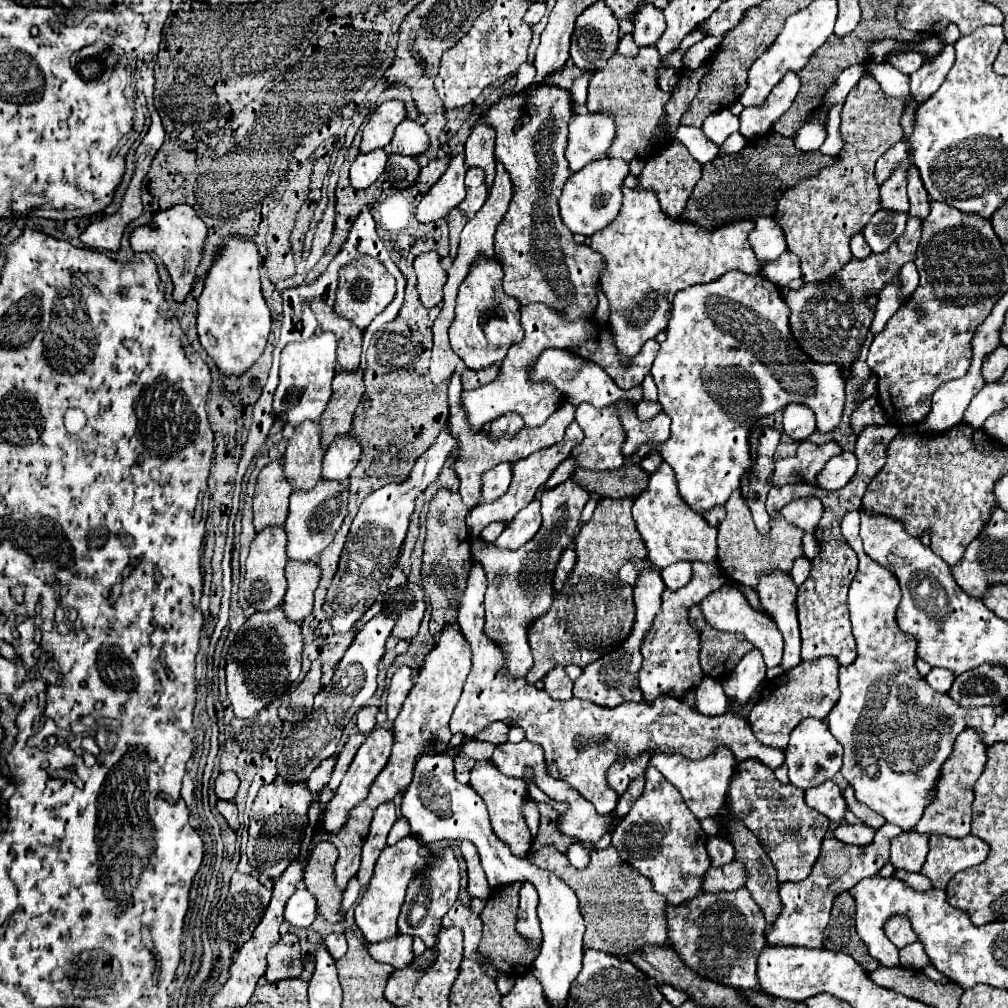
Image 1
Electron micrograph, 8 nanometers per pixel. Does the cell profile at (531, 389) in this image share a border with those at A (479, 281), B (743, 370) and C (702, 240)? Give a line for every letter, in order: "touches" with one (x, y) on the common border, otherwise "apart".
A: touches (522, 337)
B: touches (655, 358)
C: touches (618, 349)

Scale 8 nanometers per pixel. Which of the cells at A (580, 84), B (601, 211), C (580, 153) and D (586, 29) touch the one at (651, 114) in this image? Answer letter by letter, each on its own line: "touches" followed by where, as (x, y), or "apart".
A: touches (587, 89)
B: touches (618, 158)
C: touches (613, 123)
D: touches (605, 64)

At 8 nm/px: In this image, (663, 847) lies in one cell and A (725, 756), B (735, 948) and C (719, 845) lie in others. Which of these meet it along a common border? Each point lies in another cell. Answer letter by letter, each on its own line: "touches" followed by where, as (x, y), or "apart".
A: touches (677, 789)
B: touches (685, 900)
C: touches (707, 852)

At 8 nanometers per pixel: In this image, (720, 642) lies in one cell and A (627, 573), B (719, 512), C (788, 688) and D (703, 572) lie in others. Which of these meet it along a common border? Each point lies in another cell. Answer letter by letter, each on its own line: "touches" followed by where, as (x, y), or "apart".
A: apart
B: apart
C: apart
D: touches (699, 637)

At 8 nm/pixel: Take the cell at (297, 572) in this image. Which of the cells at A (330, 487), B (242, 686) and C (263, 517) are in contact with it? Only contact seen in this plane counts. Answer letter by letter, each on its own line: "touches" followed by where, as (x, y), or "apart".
A: touches (303, 561)
B: touches (288, 617)
C: apart

